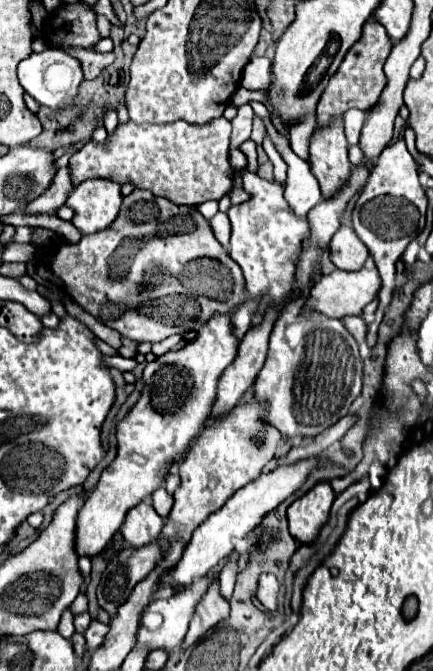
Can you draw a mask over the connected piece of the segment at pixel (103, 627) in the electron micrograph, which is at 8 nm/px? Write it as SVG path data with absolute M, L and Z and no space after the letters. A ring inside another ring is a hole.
M93 621L93 623L89 625L89 629L85 631L87 647L89 647L91 651L93 651L93 649L97 649L97 647L103 643L103 639L105 639L107 631L109 631L109 625L107 625L107 623L99 623L99 621Z

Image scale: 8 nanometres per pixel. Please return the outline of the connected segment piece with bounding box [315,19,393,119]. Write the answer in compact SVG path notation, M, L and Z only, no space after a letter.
M373 19L367 21L363 25L361 39L351 47L351 51L341 61L339 69L329 79L329 85L317 103L315 115L319 119L325 119L325 117L339 117L345 111L349 111L351 107L361 109L361 111L371 109L379 101L379 95L387 85L387 77L383 73L383 63L389 57L391 49L393 49L393 41L389 39L387 31L377 21L373 21Z

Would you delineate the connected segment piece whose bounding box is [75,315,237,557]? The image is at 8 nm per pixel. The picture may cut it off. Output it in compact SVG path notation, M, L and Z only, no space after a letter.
M219 315L219 319L211 319L211 323L205 323L199 331L199 337L191 343L187 343L179 351L169 351L163 357L159 357L153 363L147 363L143 373L143 393L137 405L131 409L131 413L117 425L117 457L115 461L101 473L99 483L85 499L83 507L77 513L75 523L75 551L79 557L95 557L99 555L107 543L111 541L113 533L123 525L123 517L129 509L133 509L137 503L141 503L145 497L149 497L155 489L163 485L163 479L167 477L169 469L179 463L179 459L187 453L193 439L201 433L205 419L209 417L211 405L215 401L215 387L219 381L219 375L233 363L237 355L237 339L233 335L231 327L231 315Z

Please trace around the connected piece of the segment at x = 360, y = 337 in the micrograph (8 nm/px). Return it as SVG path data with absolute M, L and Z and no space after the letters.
M343 317L343 323L345 327L351 331L351 335L355 337L357 343L363 343L365 341L365 335L367 335L367 325L361 317Z

